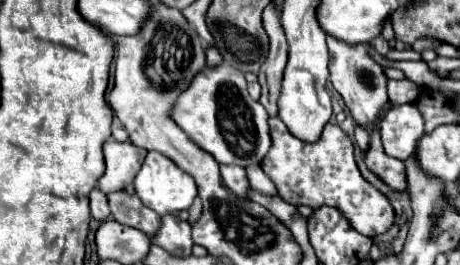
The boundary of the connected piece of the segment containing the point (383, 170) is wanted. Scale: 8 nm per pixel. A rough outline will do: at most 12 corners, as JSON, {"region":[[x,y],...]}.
{"region":[[371,133],[365,165],[395,191],[405,191],[403,161],[389,157]]}

